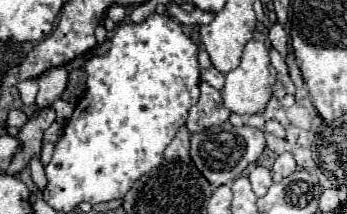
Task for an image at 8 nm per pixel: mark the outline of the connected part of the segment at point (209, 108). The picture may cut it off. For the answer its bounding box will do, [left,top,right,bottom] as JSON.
[186,84,230,132]

